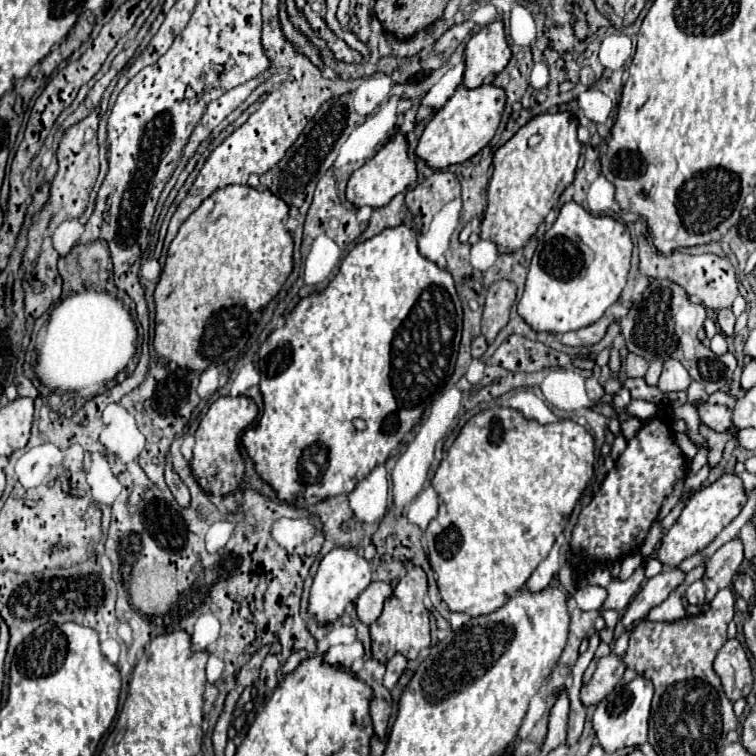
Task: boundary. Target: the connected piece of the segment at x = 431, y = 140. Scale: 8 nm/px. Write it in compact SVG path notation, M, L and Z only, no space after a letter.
M463 84L455 90L455 94L449 98L449 102L435 112L431 122L427 124L423 136L419 138L417 146L417 156L435 170L445 170L451 164L461 164L475 156L481 148L489 144L493 138L501 114L505 108L505 92L499 86L493 84L483 84L479 88L465 88Z

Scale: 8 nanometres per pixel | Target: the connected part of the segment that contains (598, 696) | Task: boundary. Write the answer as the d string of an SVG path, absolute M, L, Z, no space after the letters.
M609 654L609 656L601 658L593 678L587 684L581 686L581 702L585 706L599 704L617 686L623 672L625 672L623 658L619 658L615 654Z

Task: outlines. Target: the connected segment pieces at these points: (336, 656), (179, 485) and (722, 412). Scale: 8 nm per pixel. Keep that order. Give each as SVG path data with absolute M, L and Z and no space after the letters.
M353 642L353 644L337 644L337 646L329 646L329 650L323 654L323 660L331 666L343 666L343 668L351 668L351 664L363 658L363 644L361 642Z
M167 466L167 468L165 468L165 482L167 482L169 490L173 492L173 496L175 496L177 504L179 504L179 506L183 506L183 508L187 508L187 506L189 506L189 502L191 502L189 488L181 482L181 478L179 478L177 474L173 474L171 466Z
M701 402L697 404L697 412L699 412L699 420L713 428L715 432L723 432L727 428L733 426L733 414L729 408L721 406L721 404L709 404L709 402Z

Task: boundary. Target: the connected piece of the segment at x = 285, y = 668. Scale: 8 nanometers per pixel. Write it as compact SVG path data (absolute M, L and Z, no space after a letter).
M304 650L293 652L293 654L287 659L287 662L281 666L282 674L285 675L292 672L304 658L306 658L306 652Z

